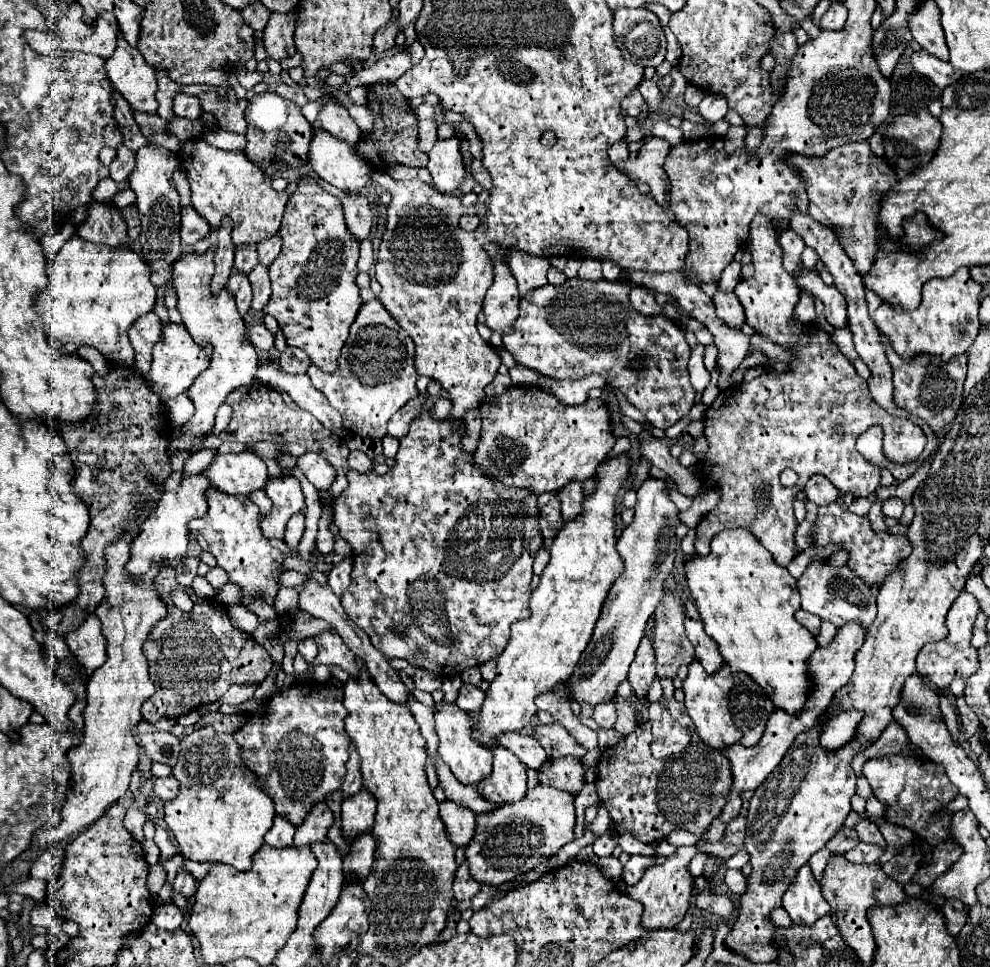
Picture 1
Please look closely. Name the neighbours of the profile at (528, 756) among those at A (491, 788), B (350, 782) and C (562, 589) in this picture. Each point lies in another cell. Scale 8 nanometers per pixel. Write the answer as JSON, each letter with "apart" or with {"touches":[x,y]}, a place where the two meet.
{"A":{"touches":[514,755]},"B":"apart","C":{"touches":[505,733]}}

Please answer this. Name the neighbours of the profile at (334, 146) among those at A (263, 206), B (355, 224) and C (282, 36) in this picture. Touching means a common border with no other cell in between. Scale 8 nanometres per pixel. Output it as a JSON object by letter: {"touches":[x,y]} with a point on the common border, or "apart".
{"A":"apart","B":{"touches":[337,187]},"C":"apart"}

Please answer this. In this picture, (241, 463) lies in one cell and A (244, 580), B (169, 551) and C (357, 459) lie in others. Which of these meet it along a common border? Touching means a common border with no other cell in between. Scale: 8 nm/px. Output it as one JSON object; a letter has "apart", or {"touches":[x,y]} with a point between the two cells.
{"A":{"touches":[227,493]},"B":{"touches":[207,477]},"C":"apart"}

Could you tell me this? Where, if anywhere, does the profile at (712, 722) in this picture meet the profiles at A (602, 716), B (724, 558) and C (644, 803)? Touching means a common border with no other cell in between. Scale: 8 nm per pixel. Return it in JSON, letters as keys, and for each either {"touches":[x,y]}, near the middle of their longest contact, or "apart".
{"A":"apart","B":{"touches":[754,681]},"C":{"touches":[713,747]}}

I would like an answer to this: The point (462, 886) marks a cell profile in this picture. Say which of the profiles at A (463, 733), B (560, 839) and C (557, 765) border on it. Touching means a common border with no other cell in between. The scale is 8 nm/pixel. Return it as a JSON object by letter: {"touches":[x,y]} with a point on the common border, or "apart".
{"A":"apart","B":{"touches":[471,873]},"C":"apart"}

